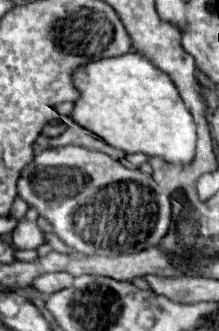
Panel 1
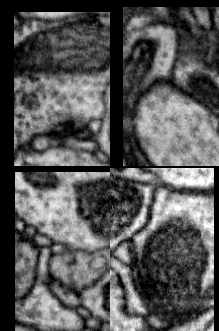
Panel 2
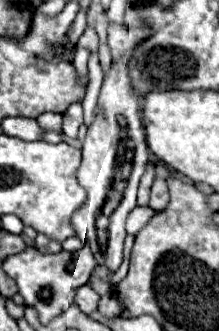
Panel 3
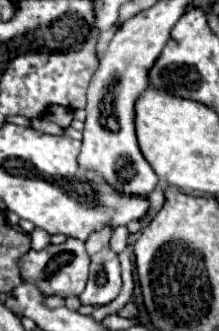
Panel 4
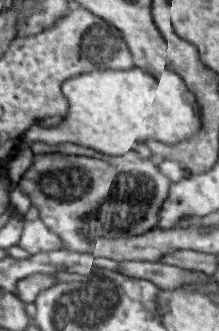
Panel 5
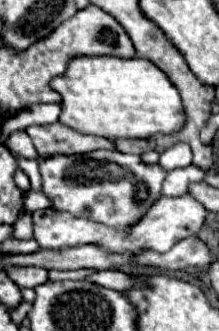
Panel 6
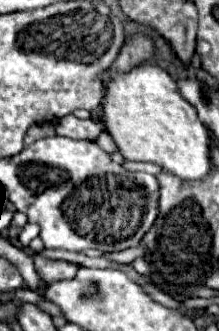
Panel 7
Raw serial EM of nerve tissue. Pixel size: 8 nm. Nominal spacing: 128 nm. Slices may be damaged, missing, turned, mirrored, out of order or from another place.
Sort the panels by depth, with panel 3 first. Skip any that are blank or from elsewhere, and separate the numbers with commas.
3, 4, 2, 7, 1, 5, 6

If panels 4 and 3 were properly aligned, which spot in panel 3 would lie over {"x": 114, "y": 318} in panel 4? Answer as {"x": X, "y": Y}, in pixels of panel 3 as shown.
{"x": 115, "y": 306}

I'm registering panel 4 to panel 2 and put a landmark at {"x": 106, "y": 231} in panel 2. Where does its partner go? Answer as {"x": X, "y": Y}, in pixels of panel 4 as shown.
{"x": 91, "y": 225}

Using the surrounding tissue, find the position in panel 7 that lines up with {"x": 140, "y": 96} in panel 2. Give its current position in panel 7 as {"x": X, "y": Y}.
{"x": 127, "y": 90}

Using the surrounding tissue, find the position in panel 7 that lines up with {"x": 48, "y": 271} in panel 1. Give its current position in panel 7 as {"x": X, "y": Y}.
{"x": 41, "y": 266}

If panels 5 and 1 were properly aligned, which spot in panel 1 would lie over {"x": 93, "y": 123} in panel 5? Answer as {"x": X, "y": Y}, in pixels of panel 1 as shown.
{"x": 89, "y": 109}

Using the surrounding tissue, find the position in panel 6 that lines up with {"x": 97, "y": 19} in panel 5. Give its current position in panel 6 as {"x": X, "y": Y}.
{"x": 100, "y": 10}

